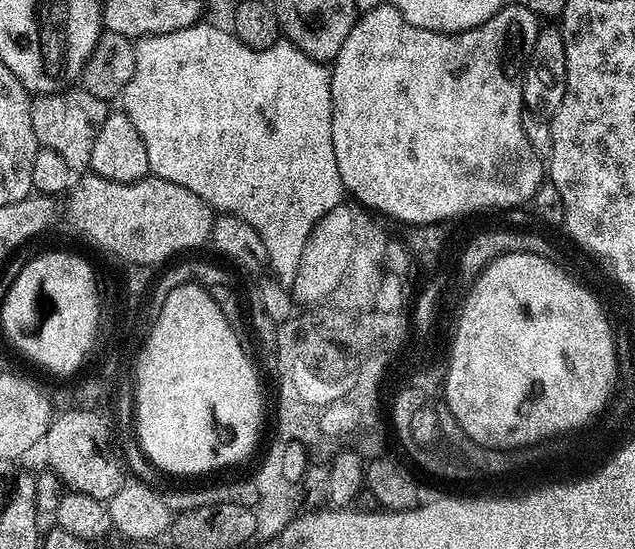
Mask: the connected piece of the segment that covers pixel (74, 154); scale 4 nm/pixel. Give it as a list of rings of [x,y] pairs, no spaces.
[[[67,88],[59,94],[35,97],[30,103],[30,119],[39,147],[56,152],[56,156],[64,159],[64,164],[68,164],[71,172],[89,171],[92,144],[100,124],[104,124],[106,119],[106,106],[103,99],[92,96],[84,88]]]

